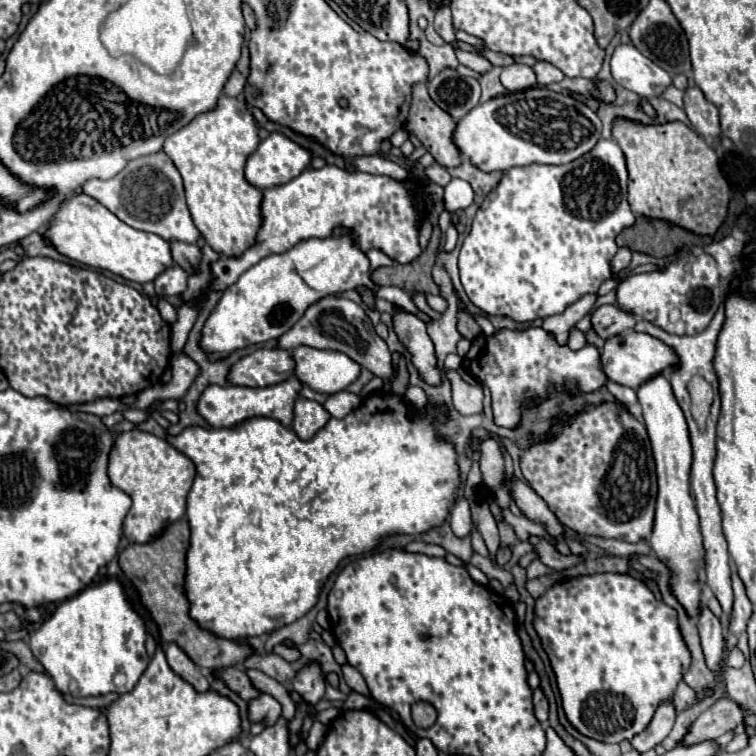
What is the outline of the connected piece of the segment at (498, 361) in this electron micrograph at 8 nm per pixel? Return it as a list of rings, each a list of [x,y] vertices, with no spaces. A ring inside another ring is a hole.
[[[527,328],[523,332],[501,330],[495,332],[495,336],[479,336],[473,346],[479,348],[479,356],[469,364],[465,362],[465,368],[477,380],[481,380],[483,386],[491,390],[495,422],[501,426],[509,426],[509,428],[515,426],[519,420],[519,404],[533,396],[545,396],[547,382],[555,384],[557,388],[563,388],[565,382],[571,386],[577,384],[583,392],[591,392],[601,384],[607,384],[609,392],[623,404],[637,402],[633,388],[609,382],[605,378],[599,362],[599,350],[591,344],[587,344],[577,352],[571,352],[567,346],[555,344],[553,336],[547,334],[543,328]]]

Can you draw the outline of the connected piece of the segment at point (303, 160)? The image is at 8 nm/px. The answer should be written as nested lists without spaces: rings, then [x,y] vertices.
[[[273,132],[269,138],[261,140],[257,150],[245,162],[245,178],[251,186],[265,190],[271,186],[287,184],[297,178],[311,162],[311,154],[285,138],[279,132]]]

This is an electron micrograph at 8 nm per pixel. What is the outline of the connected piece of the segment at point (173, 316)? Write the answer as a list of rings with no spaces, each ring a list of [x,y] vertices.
[[[159,300],[157,310],[159,310],[159,314],[161,314],[169,324],[173,324],[173,322],[177,320],[177,312],[175,312],[175,308],[173,308],[167,300]]]

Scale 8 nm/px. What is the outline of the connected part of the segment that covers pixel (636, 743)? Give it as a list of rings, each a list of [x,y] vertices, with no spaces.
[[[661,704],[661,708],[657,708],[657,712],[655,712],[653,720],[649,722],[649,726],[631,740],[631,746],[637,752],[647,752],[647,750],[655,748],[657,744],[661,744],[667,738],[667,734],[673,728],[673,722],[675,722],[673,704]]]

